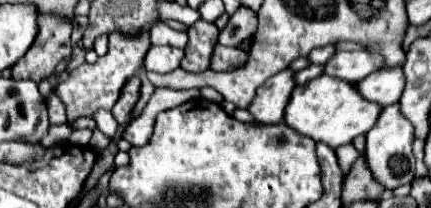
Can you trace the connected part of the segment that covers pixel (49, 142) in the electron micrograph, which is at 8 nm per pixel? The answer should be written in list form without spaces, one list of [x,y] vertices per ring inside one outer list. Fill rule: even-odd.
[[[63,124],[63,126],[49,126],[49,132],[45,134],[45,138],[39,144],[45,146],[45,148],[55,146],[55,144],[65,144],[65,142],[69,142],[71,132],[73,130],[67,124]]]

